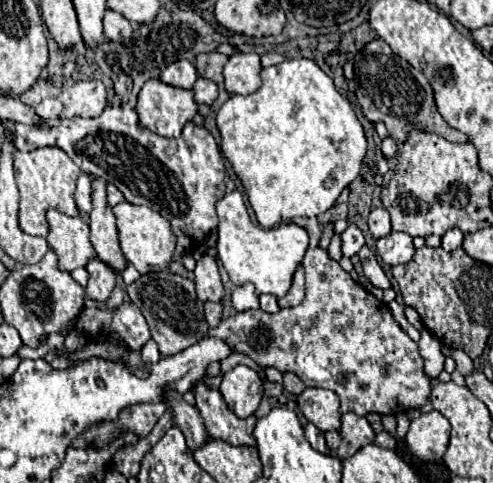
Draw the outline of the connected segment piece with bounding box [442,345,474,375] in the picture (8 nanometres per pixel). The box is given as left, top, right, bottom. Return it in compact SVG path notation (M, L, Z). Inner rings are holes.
M442 345L442 355L444 355L444 357L452 357L452 359L454 359L454 363L456 363L456 371L460 371L462 375L468 375L468 373L472 373L472 371L474 371L472 359L470 359L464 351Z

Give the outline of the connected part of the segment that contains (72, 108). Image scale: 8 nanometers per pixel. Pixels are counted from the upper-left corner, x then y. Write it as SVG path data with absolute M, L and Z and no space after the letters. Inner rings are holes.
M98 79L72 81L62 87L58 99L64 105L62 117L96 117L106 107L106 87Z

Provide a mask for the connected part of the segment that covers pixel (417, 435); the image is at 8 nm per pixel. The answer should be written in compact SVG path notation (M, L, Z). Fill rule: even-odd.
M440 411L422 413L410 421L406 435L408 449L424 461L442 461L442 455L448 447L450 423Z

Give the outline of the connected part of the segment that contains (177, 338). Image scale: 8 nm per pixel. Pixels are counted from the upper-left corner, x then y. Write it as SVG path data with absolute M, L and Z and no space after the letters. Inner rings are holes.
M170 271L146 273L146 275L140 275L138 281L130 283L126 287L126 293L128 293L130 301L146 317L146 321L150 325L152 339L158 343L162 357L176 355L176 353L188 349L192 343L198 343L202 337L206 337L208 323L204 319L202 301L198 301L198 297L196 297L192 279L186 279L182 275L174 275ZM178 295L180 295L180 301L178 301Z

